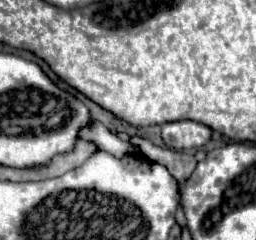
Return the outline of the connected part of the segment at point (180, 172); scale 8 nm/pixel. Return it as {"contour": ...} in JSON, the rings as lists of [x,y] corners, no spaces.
{"contour":[[[132,136],[130,142],[132,142],[134,146],[138,146],[140,152],[142,152],[148,160],[154,160],[154,162],[166,166],[168,172],[170,172],[176,180],[186,180],[186,178],[194,172],[194,168],[196,168],[196,164],[198,164],[196,158],[194,158],[194,154],[190,154],[190,152],[162,150],[162,148],[154,146],[152,142],[140,138],[140,136]]]}

